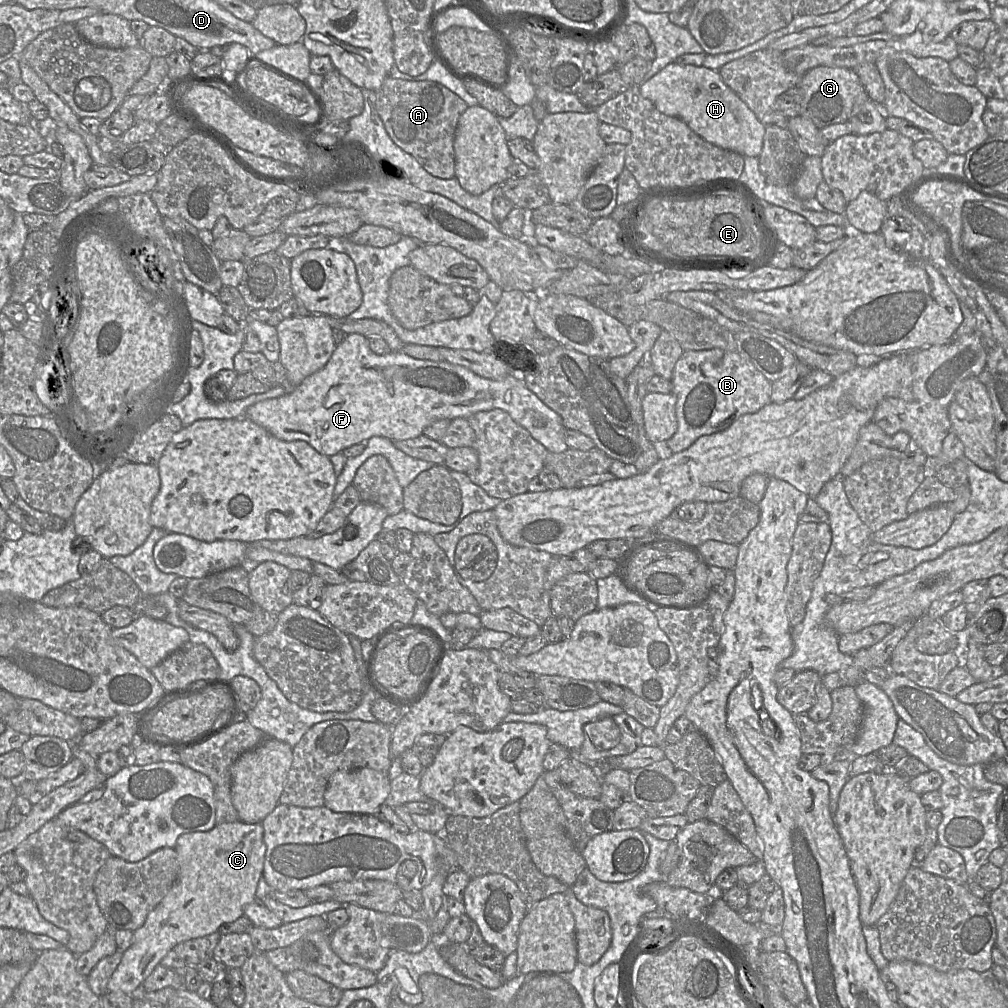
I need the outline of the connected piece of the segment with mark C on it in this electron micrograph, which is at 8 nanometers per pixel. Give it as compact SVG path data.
M238 820L216 824L206 832L189 832L178 837L174 847L179 864L177 878L162 901L148 914L144 924L133 931L132 944L123 952L119 965L108 981L107 992L136 994L143 981L176 945L210 935L223 924L233 922L244 914L245 907L255 899L259 879L263 876L266 853L263 835L261 823Z

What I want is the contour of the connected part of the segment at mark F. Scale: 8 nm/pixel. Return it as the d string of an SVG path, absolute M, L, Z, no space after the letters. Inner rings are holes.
M354 333L347 335L343 342L337 345L322 369L306 377L289 394L253 404L247 409L245 417L280 440L302 440L320 454L331 457L352 445L367 442L373 436L385 437L392 441L411 439L422 435L424 429L437 420L452 420L458 417L467 419L480 411L501 409L509 413L517 424L528 430L548 451L566 451L568 446L564 438L567 428L561 416L528 389L523 378L518 375L520 371L516 368L503 379L492 380L445 360L416 359L401 351L378 355L371 350L365 336ZM535 415L540 415L538 425L532 422Z

